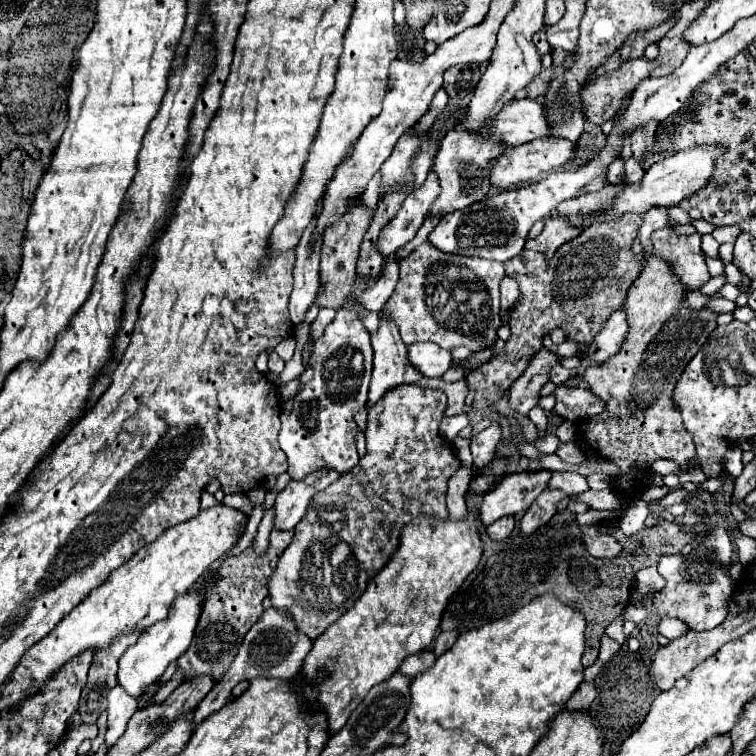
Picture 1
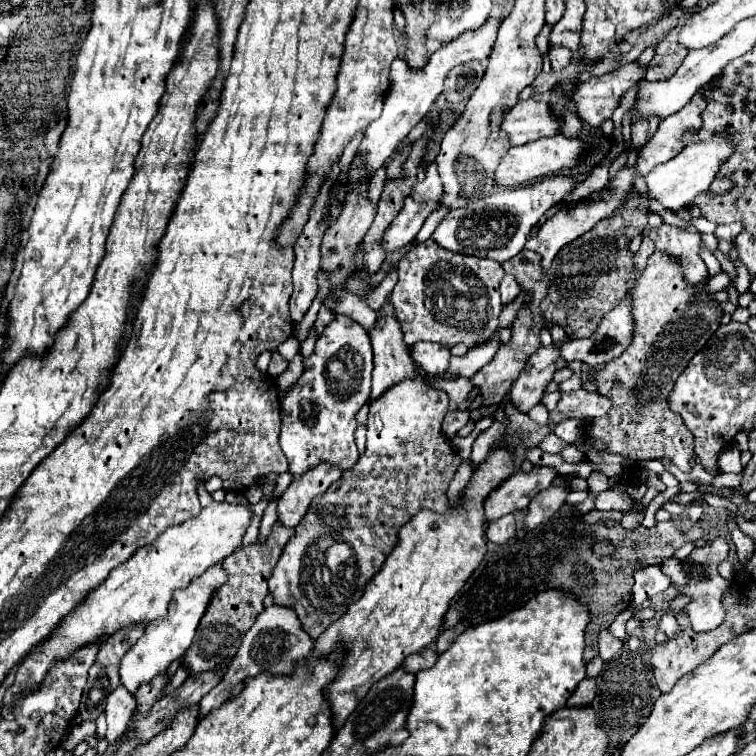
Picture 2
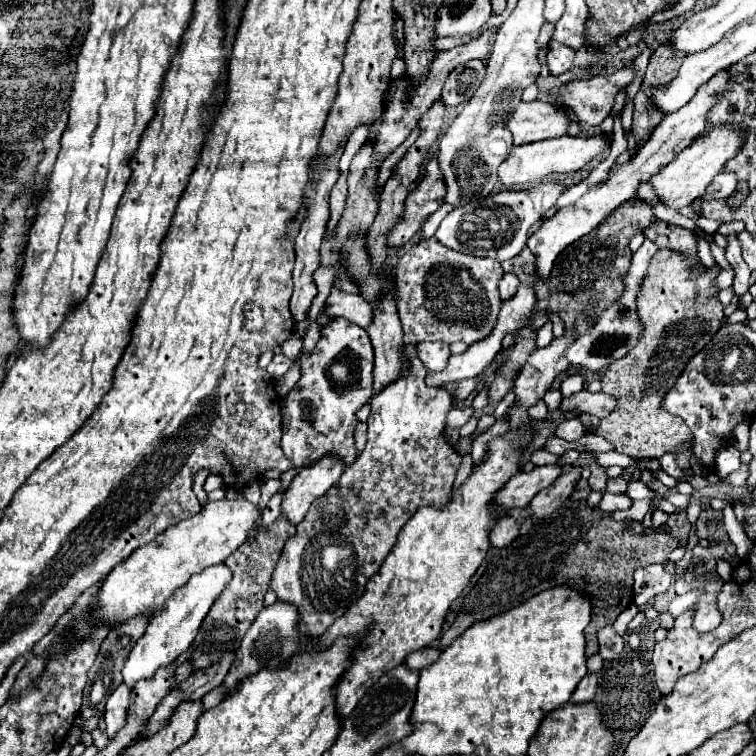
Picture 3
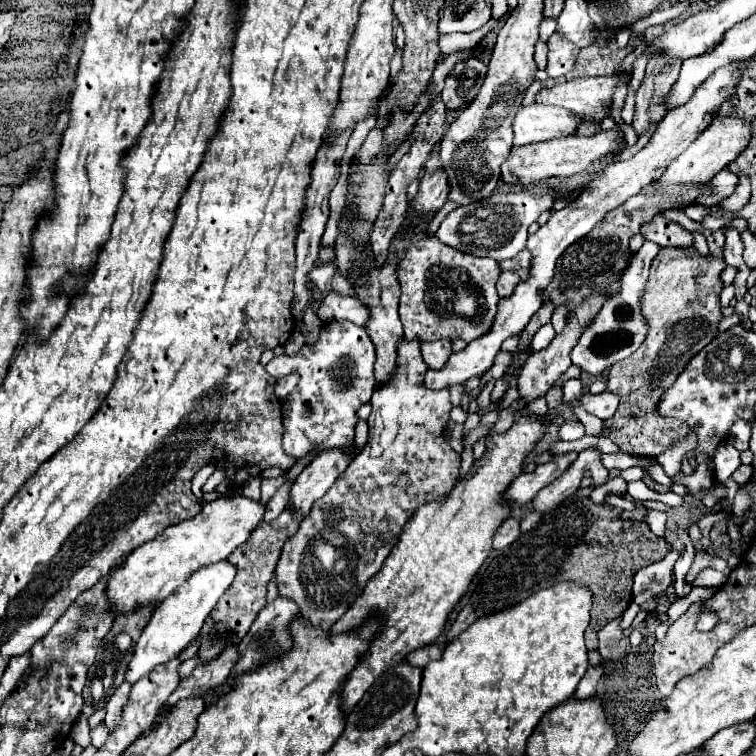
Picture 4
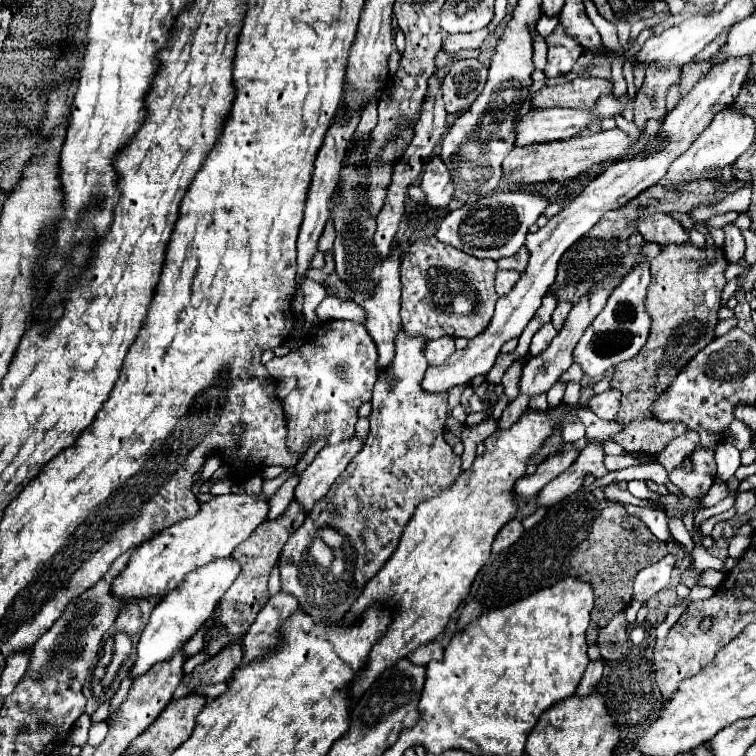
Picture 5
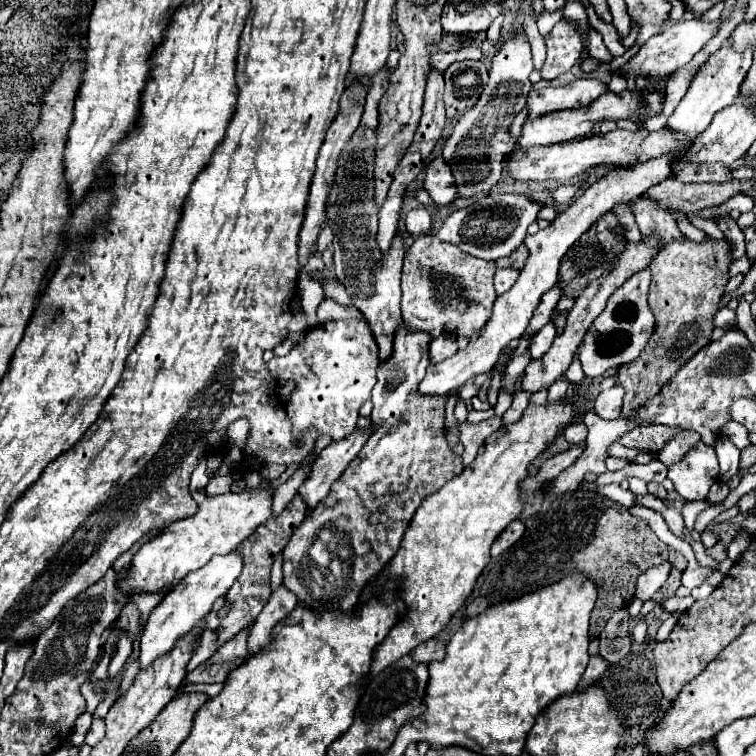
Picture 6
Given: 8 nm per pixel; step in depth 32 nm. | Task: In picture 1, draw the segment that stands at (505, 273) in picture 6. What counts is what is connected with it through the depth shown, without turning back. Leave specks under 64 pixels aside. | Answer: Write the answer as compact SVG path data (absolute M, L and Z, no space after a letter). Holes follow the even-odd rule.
M506 276L500 282L500 292L502 292L502 312L508 310L508 306L514 306L520 298L520 288L518 288L516 280L510 278L510 276Z

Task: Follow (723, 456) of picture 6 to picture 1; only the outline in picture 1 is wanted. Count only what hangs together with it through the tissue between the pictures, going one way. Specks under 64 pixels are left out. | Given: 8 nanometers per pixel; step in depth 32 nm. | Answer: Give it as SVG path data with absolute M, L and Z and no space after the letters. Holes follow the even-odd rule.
M730 446L730 448L726 450L726 454L724 454L722 466L724 466L724 470L726 470L728 474L740 476L740 474L742 474L742 468L744 468L744 464L742 464L742 450L740 450L738 446Z

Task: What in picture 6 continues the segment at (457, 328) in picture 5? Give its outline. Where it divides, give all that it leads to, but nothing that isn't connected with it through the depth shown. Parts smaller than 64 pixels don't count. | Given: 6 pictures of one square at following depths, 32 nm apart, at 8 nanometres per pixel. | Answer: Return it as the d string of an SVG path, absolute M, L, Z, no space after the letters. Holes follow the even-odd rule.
M418 236L408 248L402 268L402 320L414 330L424 330L432 338L442 334L472 336L488 322L496 290L492 284L494 262L462 252L458 246L438 240L438 236Z

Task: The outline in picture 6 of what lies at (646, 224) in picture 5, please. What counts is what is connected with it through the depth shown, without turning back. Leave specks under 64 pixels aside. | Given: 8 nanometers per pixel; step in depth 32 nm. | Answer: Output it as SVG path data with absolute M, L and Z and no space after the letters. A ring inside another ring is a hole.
M640 194L630 202L630 206L634 210L634 216L642 234L660 234L664 244L676 238L684 238L684 234L676 226L674 216L656 200L650 200L644 194Z

